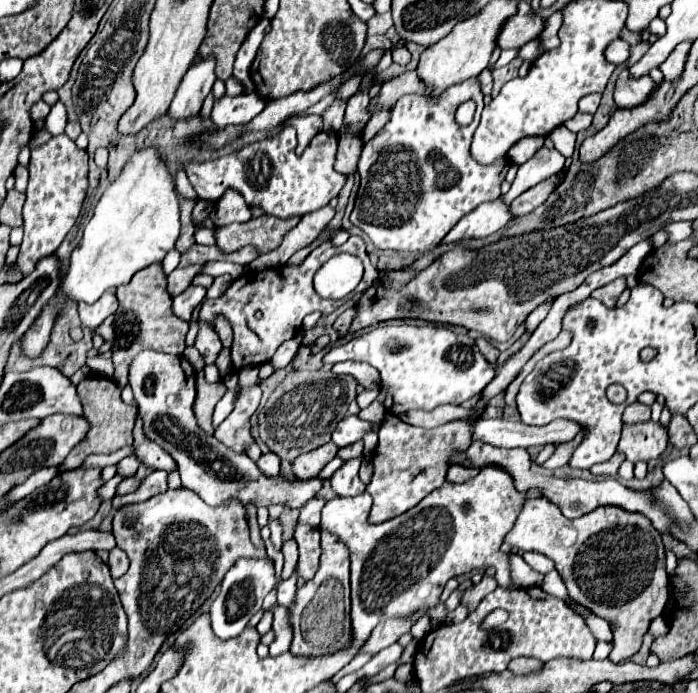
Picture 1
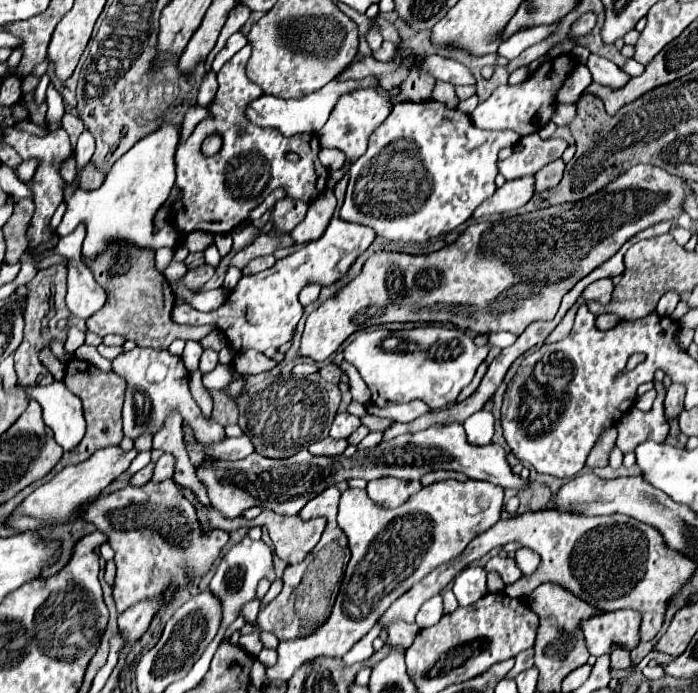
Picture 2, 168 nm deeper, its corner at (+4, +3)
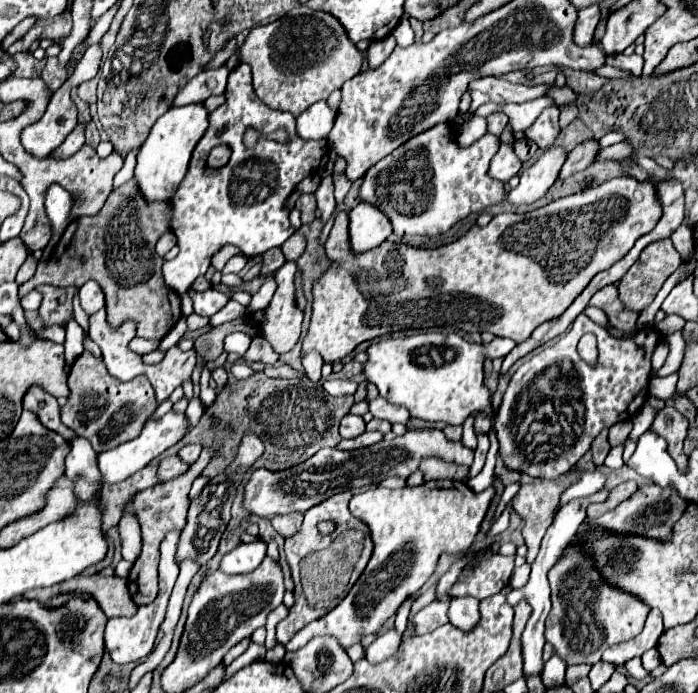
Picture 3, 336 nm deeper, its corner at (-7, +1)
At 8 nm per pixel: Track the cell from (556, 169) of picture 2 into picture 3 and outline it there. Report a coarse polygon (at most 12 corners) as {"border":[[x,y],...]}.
{"border":[[580,143],[568,153],[560,179],[582,171],[594,161],[598,143]]}

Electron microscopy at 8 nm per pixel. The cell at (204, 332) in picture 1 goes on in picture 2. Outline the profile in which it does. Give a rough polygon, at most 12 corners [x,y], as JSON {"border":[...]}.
{"border":[[205,349],[199,371],[209,373],[217,367],[217,353]]}

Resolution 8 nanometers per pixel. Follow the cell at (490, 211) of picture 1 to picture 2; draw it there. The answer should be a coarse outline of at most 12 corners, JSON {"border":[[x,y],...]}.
{"border":[[535,177],[507,181],[473,217],[519,209],[533,197]]}

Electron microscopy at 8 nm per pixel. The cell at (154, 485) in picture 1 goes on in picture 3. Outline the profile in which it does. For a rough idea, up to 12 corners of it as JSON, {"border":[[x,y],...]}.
{"border":[[200,443],[198,445],[184,445],[178,451],[186,465],[198,459]]}

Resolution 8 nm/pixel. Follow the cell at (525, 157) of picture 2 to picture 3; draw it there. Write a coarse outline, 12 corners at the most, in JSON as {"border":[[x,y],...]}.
{"border":[[500,145],[488,173],[500,181],[518,175],[522,161]]}

